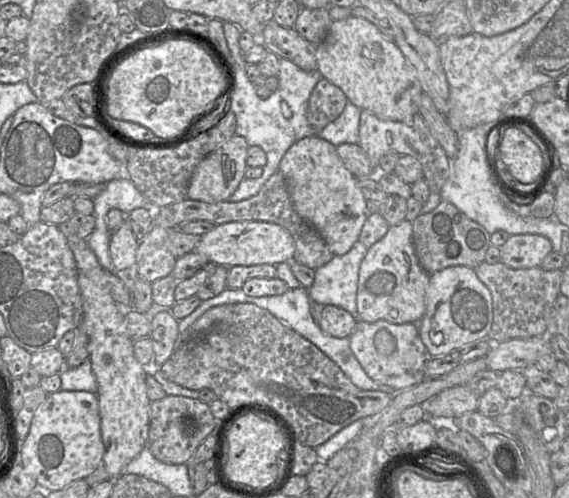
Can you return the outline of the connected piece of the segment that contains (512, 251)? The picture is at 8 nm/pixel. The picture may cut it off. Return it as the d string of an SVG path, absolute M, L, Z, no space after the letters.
M510 235L500 247L501 262L512 269L541 267L544 258L552 251L551 241L543 235Z

